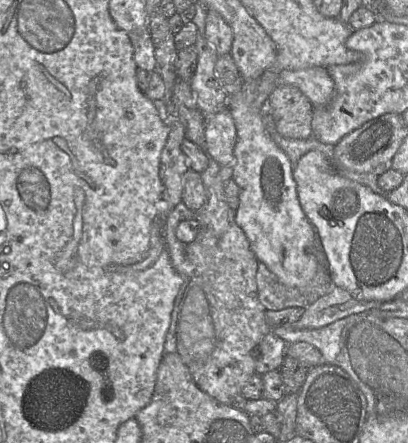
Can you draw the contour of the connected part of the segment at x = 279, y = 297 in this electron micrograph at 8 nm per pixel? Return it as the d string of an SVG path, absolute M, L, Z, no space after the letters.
M263 262L258 264L256 282L260 302L271 311L288 307L306 308L336 287L325 262L318 265L315 277L304 287L284 285Z

